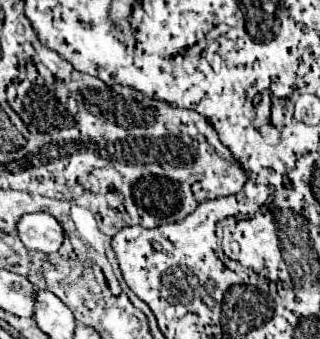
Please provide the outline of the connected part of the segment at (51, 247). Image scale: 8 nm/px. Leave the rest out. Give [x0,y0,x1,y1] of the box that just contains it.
[17,212,63,254]

